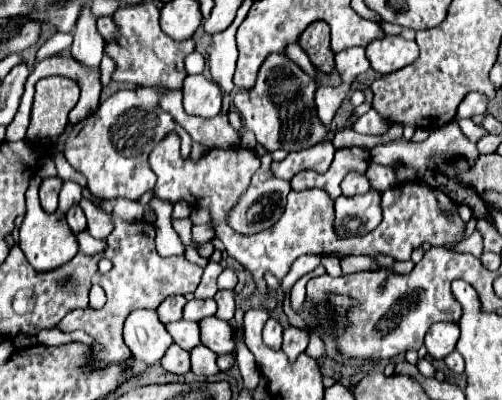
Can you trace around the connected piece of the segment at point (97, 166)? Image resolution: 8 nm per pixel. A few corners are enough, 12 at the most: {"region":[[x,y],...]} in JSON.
{"region":[[163,86],[119,90],[79,122],[67,162],[97,198],[141,198],[165,134]]}

